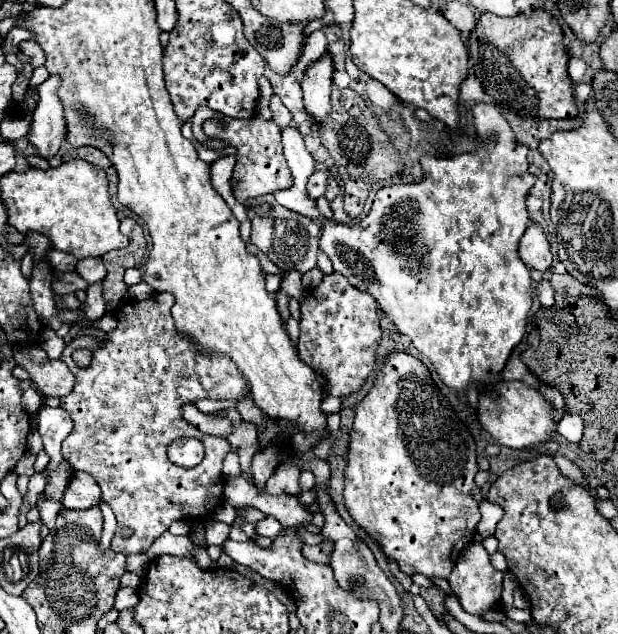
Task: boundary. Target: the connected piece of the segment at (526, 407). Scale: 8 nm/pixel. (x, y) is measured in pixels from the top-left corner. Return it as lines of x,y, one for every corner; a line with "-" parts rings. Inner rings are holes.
499,381
497,393
499,399
493,399
485,393
479,397
477,417
483,429
489,431
499,445
511,449
529,449
539,443
549,443
559,435
557,433
559,419
555,417
557,409
537,389
531,389
519,381

